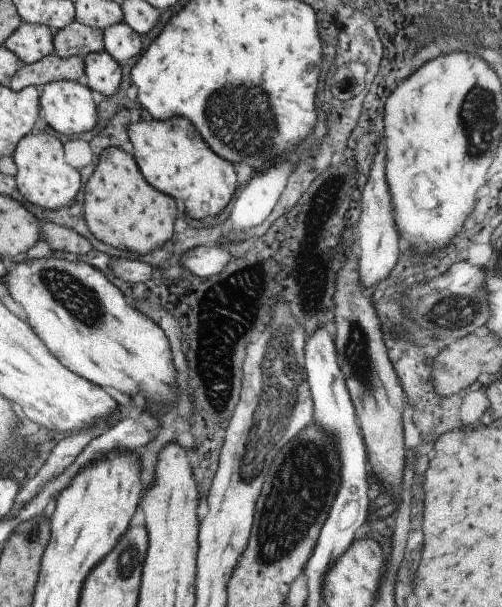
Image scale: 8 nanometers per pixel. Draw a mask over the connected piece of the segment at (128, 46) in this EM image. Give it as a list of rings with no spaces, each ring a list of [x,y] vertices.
[[[124,21],[104,29],[104,49],[115,61],[131,59],[143,49],[141,34],[131,29]]]

